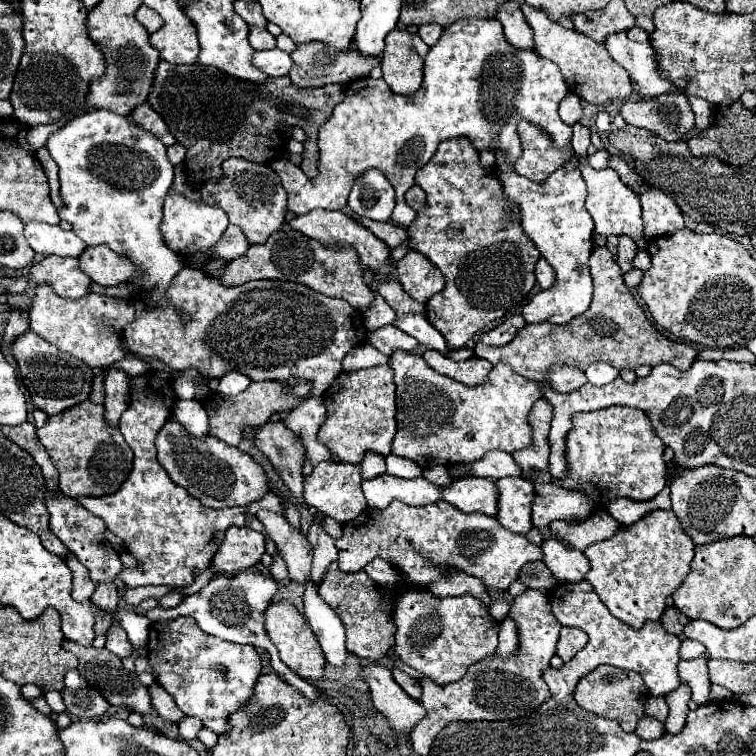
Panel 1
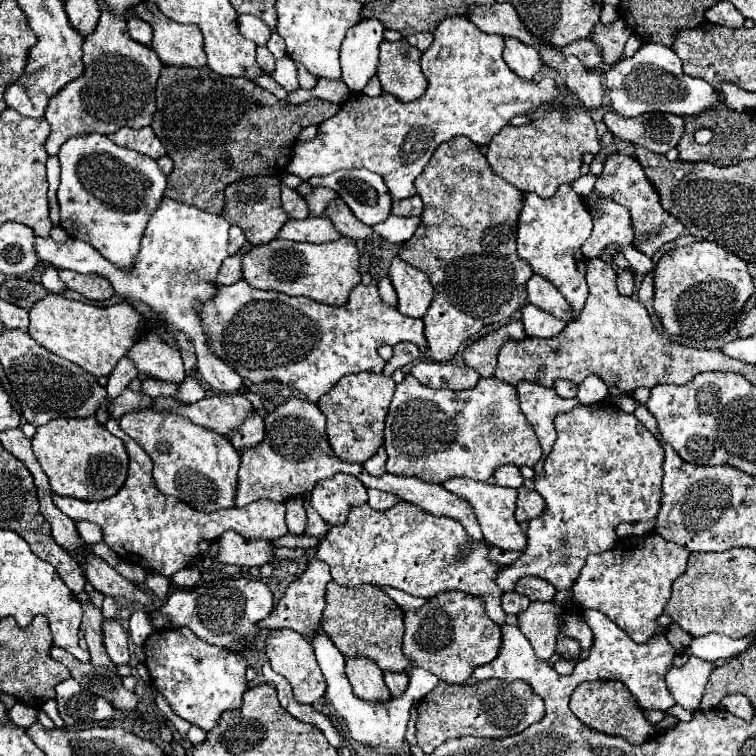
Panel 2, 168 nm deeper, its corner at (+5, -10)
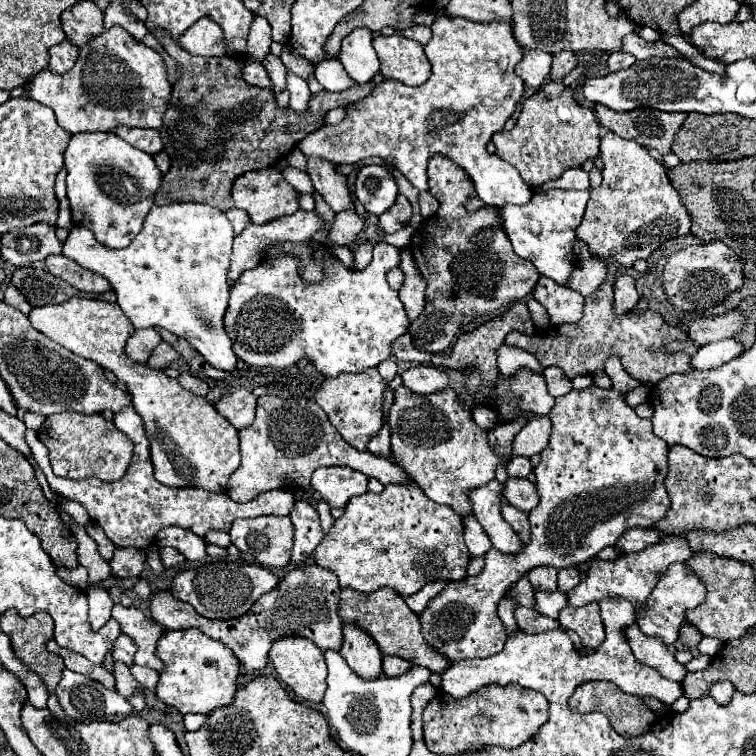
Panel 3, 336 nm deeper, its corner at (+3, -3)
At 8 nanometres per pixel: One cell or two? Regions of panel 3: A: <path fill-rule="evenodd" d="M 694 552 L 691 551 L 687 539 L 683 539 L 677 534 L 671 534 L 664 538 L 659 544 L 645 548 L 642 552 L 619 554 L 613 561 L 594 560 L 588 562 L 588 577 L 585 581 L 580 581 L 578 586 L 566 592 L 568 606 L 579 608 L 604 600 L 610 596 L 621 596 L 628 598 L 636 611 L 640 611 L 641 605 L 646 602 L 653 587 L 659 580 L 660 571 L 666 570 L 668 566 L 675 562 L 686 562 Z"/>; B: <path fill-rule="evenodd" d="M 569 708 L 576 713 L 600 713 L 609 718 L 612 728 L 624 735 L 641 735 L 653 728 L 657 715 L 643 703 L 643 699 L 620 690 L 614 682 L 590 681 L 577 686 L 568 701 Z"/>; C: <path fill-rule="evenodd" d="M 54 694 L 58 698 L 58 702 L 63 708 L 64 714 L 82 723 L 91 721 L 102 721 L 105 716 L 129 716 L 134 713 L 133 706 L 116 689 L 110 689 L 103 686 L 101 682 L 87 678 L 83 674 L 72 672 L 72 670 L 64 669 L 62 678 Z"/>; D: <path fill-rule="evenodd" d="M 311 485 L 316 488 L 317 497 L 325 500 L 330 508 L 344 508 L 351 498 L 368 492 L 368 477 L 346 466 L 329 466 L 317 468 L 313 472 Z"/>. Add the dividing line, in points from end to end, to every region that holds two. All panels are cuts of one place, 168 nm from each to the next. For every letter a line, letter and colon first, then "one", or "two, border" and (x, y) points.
A: one
B: one
C: one
D: one

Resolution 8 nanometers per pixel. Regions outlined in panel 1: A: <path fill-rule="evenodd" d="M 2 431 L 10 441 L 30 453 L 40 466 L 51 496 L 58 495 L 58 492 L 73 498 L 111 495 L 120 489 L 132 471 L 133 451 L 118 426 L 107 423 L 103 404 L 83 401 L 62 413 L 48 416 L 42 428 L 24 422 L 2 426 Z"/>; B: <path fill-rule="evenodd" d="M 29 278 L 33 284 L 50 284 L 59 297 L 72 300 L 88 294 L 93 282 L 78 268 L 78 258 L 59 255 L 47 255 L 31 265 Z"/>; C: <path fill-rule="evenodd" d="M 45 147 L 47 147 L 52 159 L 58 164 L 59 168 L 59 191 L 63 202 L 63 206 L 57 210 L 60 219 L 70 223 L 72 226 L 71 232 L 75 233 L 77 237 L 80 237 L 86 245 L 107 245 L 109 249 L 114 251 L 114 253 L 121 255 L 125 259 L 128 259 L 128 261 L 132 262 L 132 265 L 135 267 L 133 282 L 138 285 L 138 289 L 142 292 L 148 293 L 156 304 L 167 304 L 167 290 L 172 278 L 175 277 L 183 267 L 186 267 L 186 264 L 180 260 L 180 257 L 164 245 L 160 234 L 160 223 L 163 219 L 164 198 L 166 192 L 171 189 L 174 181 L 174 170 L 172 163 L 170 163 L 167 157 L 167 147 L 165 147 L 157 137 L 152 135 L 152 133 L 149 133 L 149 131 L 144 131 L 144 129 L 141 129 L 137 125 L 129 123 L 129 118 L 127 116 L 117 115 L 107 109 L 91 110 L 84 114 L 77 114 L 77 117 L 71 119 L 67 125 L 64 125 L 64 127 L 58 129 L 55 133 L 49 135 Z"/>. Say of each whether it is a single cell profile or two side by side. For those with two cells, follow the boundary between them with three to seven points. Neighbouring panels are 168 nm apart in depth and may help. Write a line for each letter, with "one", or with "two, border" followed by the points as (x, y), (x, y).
A: two, border (37, 428), (36, 436), (58, 473), (59, 491)
B: one
C: one

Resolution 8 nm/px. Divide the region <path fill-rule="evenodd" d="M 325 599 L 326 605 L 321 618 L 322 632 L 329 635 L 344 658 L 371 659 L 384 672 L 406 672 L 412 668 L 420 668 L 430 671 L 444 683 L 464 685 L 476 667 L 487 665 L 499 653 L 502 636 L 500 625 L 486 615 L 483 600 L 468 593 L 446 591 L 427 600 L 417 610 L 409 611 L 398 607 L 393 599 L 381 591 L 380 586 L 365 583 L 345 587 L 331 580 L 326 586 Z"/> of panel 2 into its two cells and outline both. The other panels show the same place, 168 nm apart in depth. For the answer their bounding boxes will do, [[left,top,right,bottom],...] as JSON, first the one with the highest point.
[[321,580,410,672],[402,591,502,685]]

